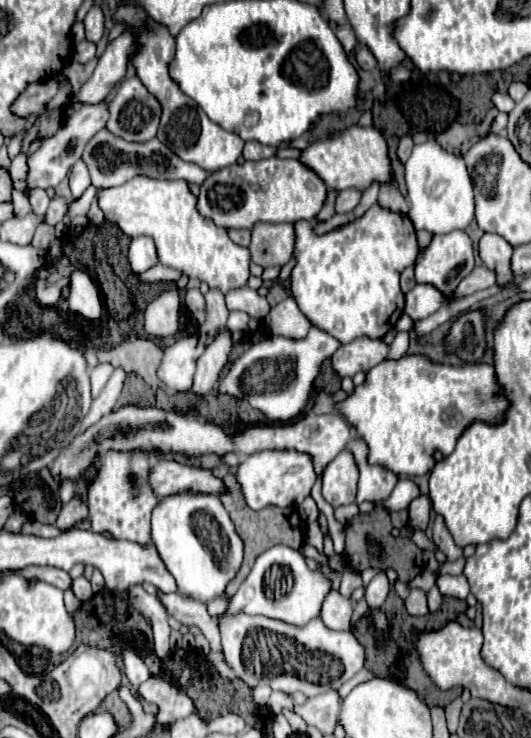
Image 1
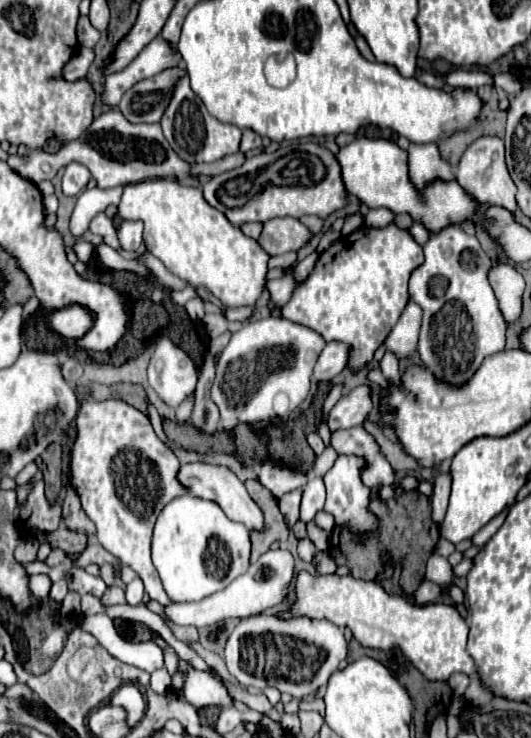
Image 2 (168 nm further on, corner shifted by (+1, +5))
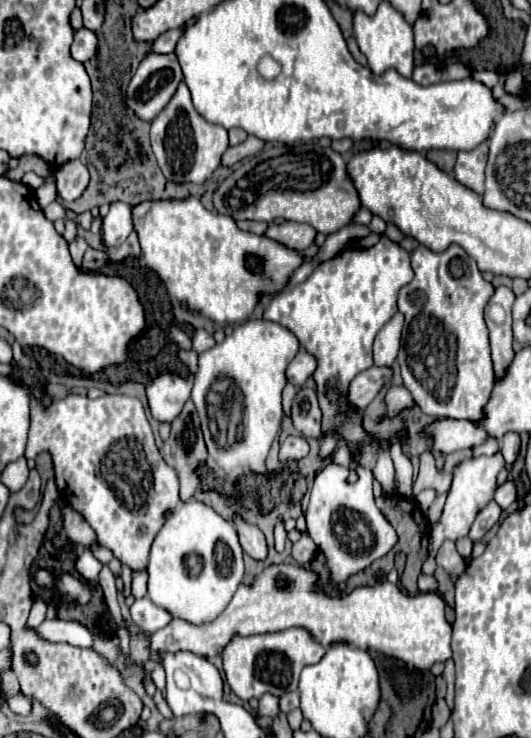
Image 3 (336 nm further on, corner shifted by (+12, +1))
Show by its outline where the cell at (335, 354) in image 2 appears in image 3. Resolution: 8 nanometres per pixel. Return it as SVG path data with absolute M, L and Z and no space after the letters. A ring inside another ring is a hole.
M304 349L298 351L296 359L292 359L292 363L288 367L288 381L294 383L296 387L304 387L306 379L310 379L314 375L316 365L318 365L318 361L314 355L310 355Z

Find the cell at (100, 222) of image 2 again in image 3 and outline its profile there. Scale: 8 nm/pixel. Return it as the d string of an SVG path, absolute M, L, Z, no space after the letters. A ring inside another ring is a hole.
M66 211L66 217L79 224L85 230L90 230L94 217L92 216L91 212L84 212L80 215L75 214L73 211Z

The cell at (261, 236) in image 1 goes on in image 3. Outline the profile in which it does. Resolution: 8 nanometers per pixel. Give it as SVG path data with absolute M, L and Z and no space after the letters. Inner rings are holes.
M286 221L282 225L274 225L270 223L266 233L264 233L268 239L274 239L276 243L288 247L288 249L294 249L294 251L304 251L308 249L312 243L314 243L314 237L316 237L316 229L306 225L306 223L292 223L292 221Z

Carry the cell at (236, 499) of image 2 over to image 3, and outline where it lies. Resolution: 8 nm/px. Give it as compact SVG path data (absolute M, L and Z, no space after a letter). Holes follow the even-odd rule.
M234 515L234 517L232 517L232 523L234 523L236 533L238 533L238 537L240 537L242 549L244 549L250 557L254 557L254 559L264 559L266 553L268 553L268 551L266 551L264 533L262 533L256 525L252 525L250 521L246 521L244 517L240 517L240 515Z

